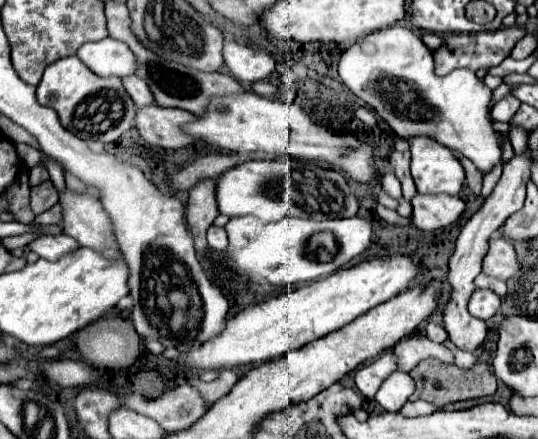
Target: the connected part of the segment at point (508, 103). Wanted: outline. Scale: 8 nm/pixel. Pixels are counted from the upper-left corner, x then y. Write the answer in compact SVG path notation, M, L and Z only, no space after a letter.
M504 96L504 98L500 98L500 100L494 104L492 114L494 114L494 118L496 118L498 122L510 122L510 120L514 118L514 114L518 112L518 108L520 108L518 98L514 98L514 96Z

